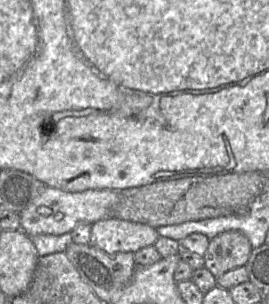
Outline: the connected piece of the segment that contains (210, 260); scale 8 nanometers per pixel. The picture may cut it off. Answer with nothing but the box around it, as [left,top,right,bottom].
[204,231,253,278]

